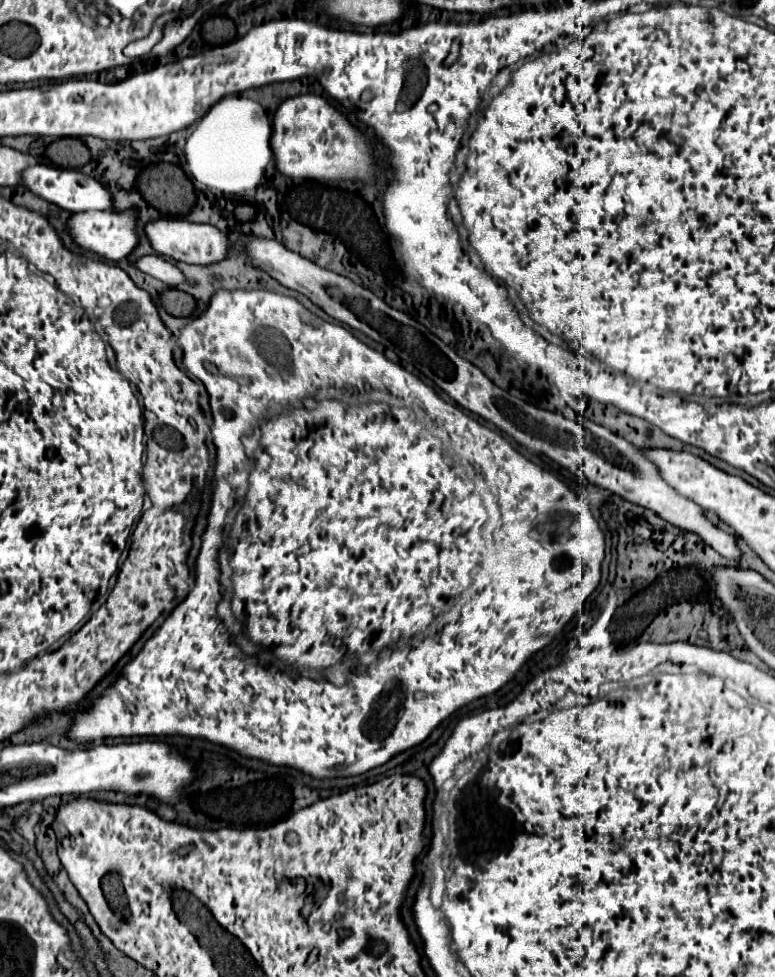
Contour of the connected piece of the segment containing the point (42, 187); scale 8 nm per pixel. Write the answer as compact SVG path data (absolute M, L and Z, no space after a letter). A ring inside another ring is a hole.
M52 165L28 167L22 175L22 185L28 187L34 195L38 195L50 203L56 203L58 207L62 207L70 213L92 211L92 209L114 209L114 197L110 193L110 189L104 183L96 181L94 177L88 177L74 169L60 169L60 167L52 167Z

